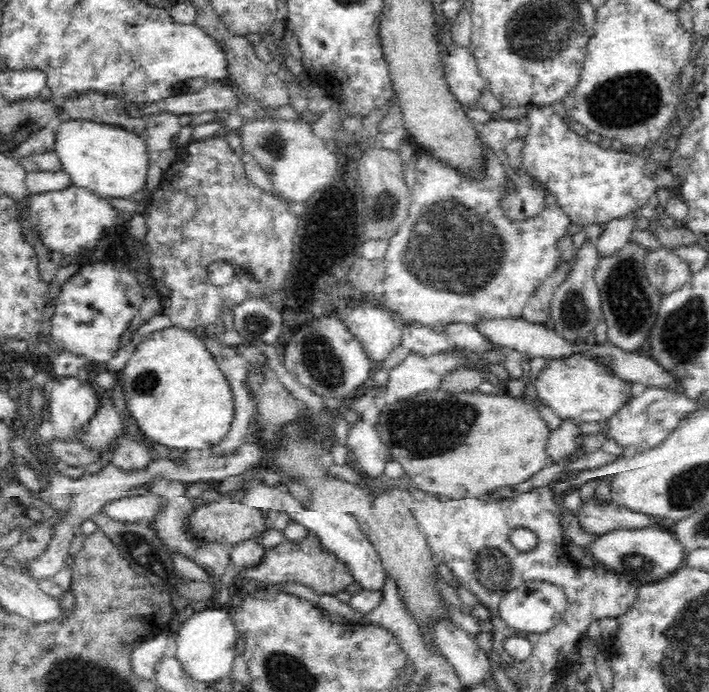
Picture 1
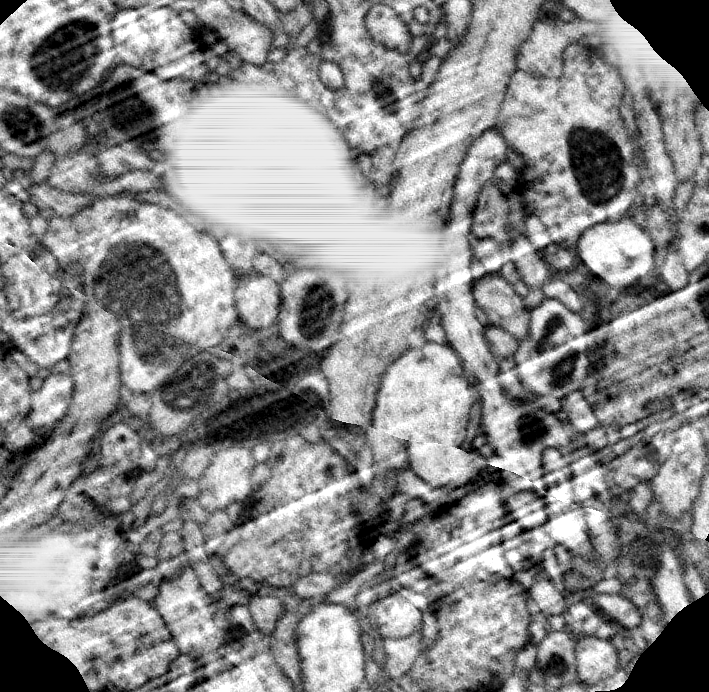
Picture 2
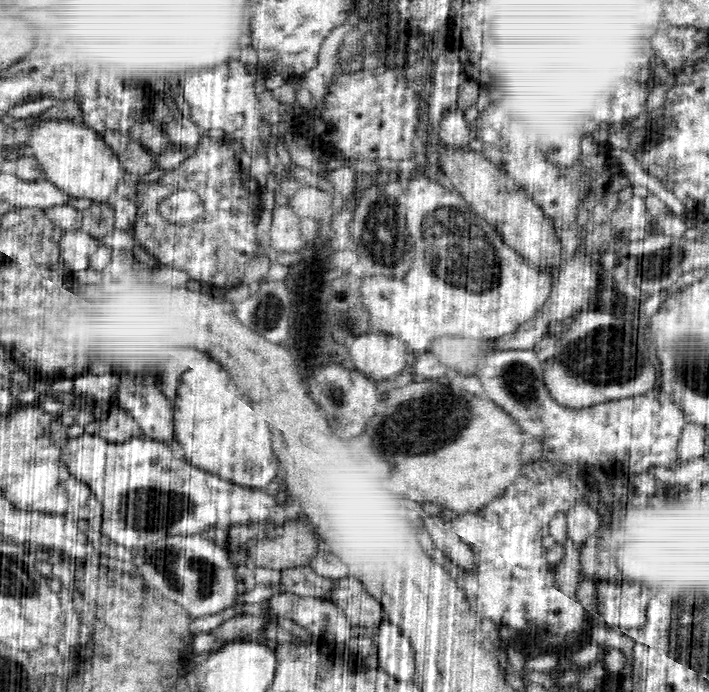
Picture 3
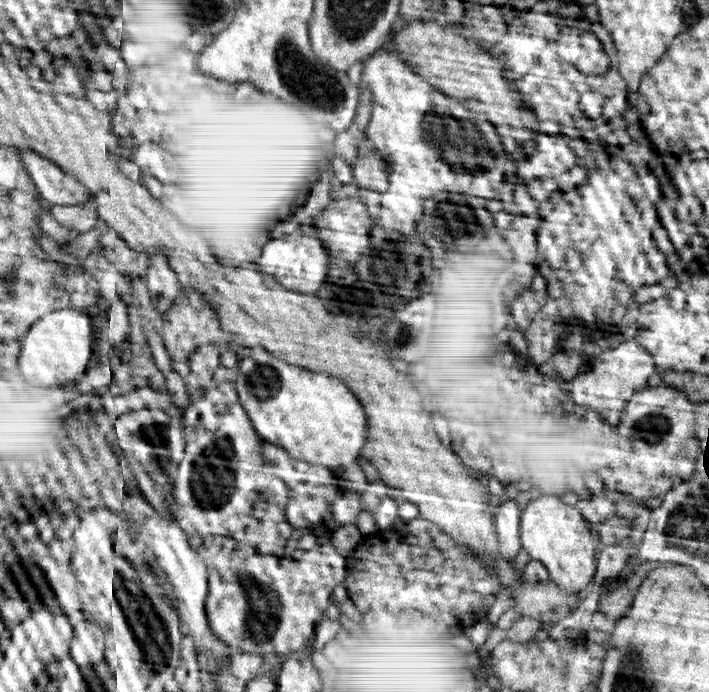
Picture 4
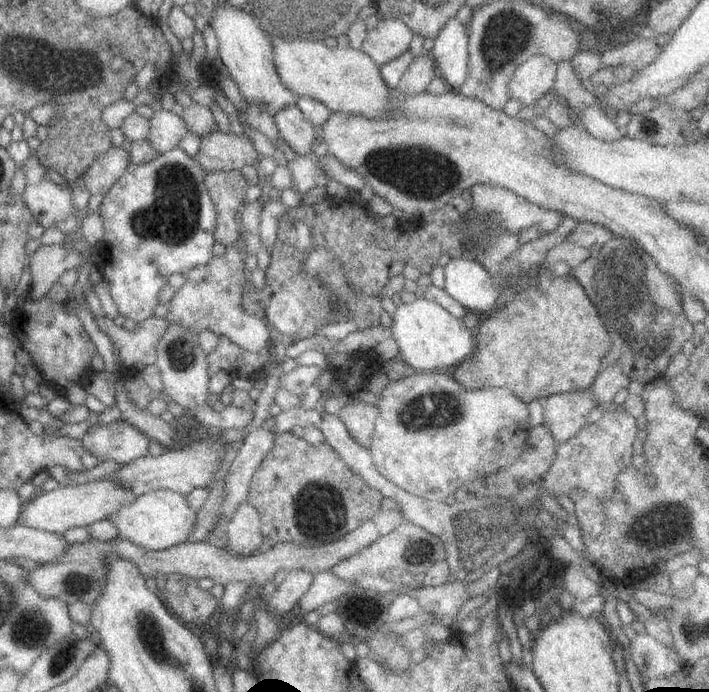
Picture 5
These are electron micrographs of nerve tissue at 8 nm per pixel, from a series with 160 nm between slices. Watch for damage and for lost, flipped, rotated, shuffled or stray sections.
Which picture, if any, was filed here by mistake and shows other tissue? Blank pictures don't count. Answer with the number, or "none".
5

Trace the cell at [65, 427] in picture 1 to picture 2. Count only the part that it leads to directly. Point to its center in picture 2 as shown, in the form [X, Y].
[524, 507]

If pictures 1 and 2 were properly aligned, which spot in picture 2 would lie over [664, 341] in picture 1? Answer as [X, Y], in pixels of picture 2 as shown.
[74, 76]

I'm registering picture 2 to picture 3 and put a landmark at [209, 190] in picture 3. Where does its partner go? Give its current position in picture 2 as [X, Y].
[267, 543]

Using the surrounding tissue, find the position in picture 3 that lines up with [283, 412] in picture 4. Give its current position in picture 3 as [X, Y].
[224, 442]

